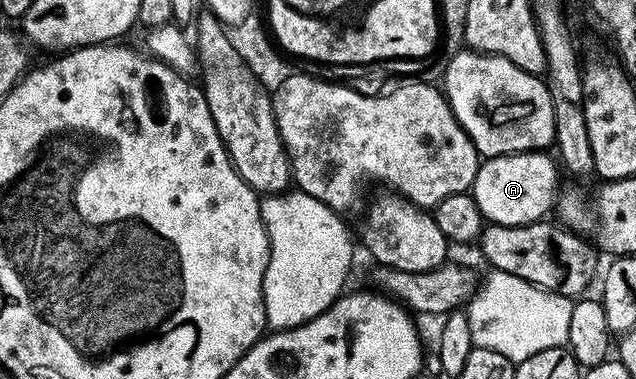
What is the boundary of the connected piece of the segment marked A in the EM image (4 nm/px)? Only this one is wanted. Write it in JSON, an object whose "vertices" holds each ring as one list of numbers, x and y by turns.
{"vertices":[[543,150,512,152,509,156,488,156,480,163,469,194,477,202,477,210,481,210,484,221,501,226,521,226,542,221,550,208,552,211,557,200,555,183,559,180,560,169,547,155]]}

